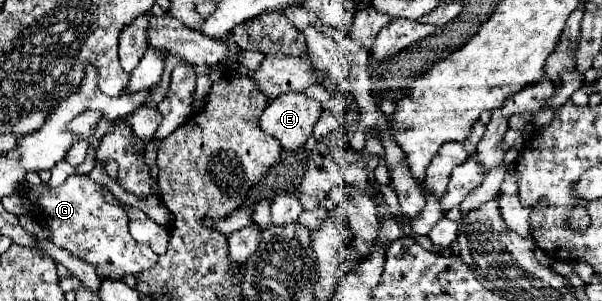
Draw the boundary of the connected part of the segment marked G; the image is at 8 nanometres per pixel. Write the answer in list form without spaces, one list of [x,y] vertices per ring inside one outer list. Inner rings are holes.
[[[71,174],[57,188],[47,188],[47,184],[31,186],[27,182],[21,182],[17,190],[21,194],[35,192],[39,202],[37,214],[49,228],[51,242],[67,250],[71,256],[101,270],[103,278],[123,282],[129,274],[141,274],[157,264],[157,254],[149,246],[143,246],[131,238],[127,228],[127,210],[121,204],[105,202],[105,184],[91,180],[87,174]]]

